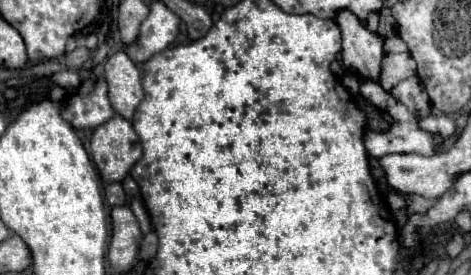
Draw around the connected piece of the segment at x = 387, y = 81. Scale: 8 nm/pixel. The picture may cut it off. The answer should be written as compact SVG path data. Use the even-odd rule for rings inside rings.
M408 52L402 54L385 53L383 55L383 71L381 71L381 87L391 91L399 81L409 79L417 73L417 63Z

